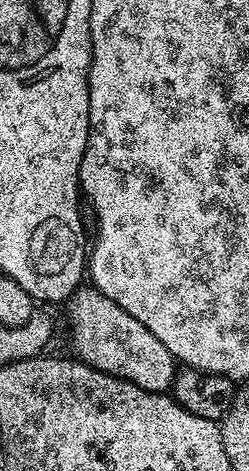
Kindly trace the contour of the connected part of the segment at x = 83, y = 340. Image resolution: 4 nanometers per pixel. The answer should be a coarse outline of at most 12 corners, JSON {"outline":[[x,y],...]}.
{"outline":[[92,285],[67,300],[72,354],[165,393],[179,364]]}

